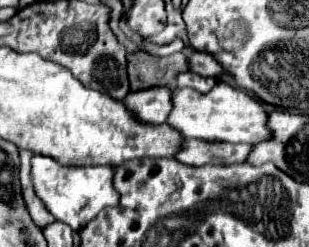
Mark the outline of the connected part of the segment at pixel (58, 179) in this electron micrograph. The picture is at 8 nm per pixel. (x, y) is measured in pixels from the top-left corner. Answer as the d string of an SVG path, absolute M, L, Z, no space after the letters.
M34 155L30 161L30 179L34 185L34 193L44 203L44 207L52 213L56 221L70 225L74 231L80 231L94 215L98 215L104 207L118 205L118 191L112 185L112 167L92 165L92 167L66 167L54 163L54 159L46 159L44 155Z

